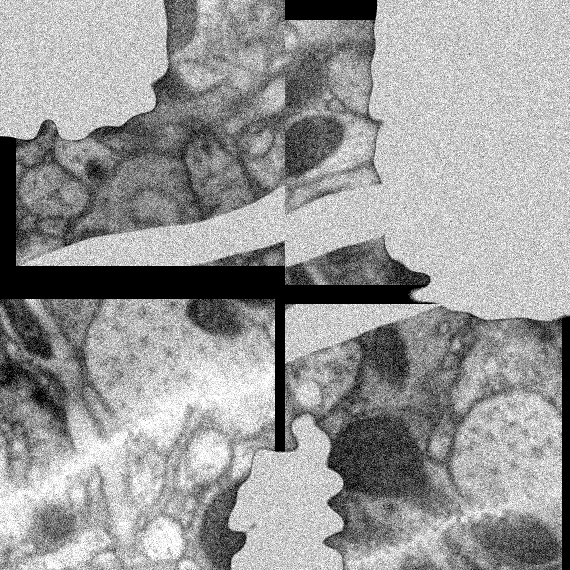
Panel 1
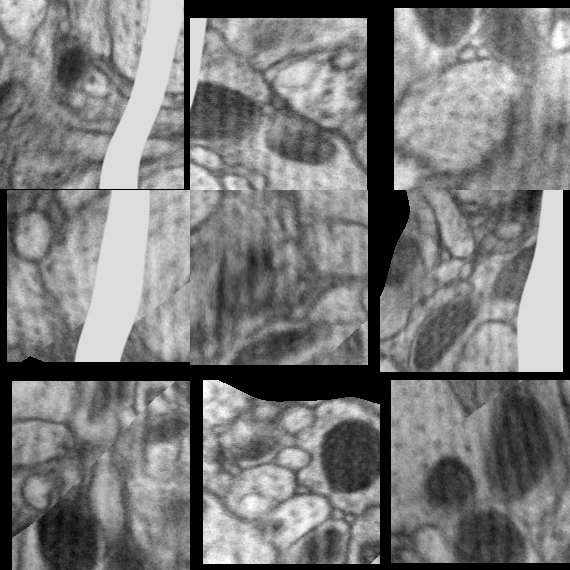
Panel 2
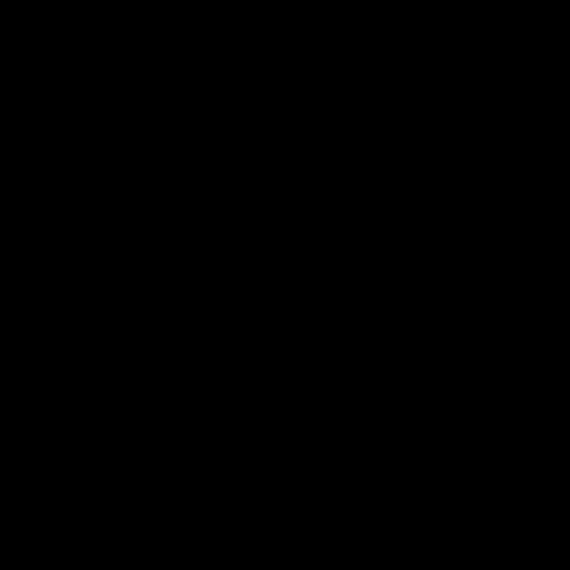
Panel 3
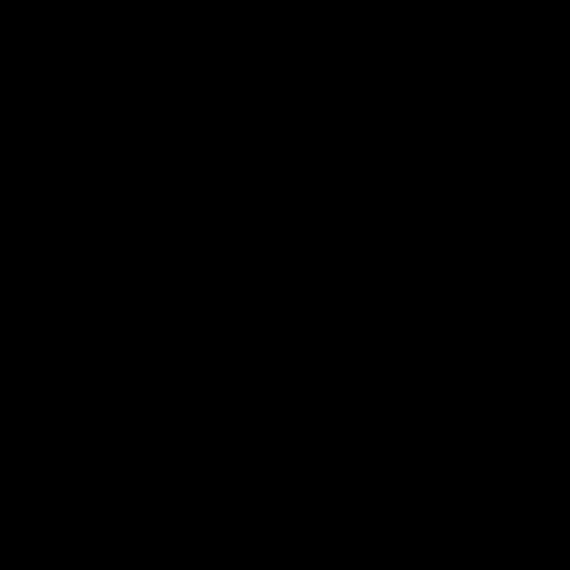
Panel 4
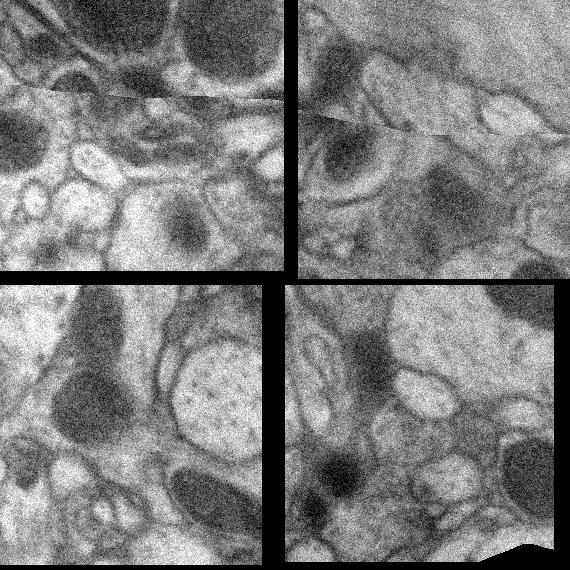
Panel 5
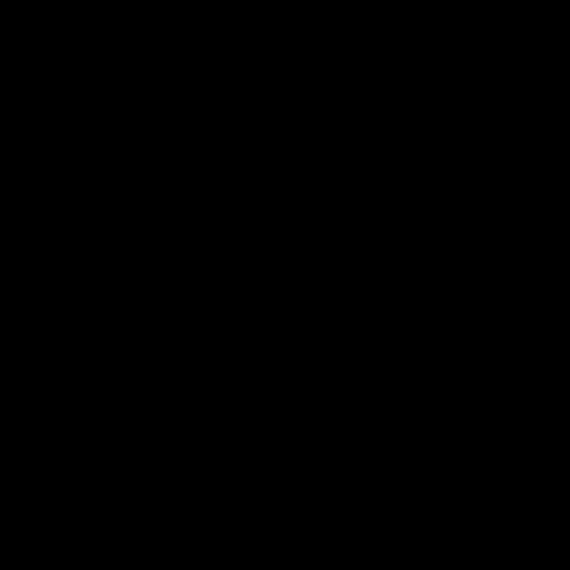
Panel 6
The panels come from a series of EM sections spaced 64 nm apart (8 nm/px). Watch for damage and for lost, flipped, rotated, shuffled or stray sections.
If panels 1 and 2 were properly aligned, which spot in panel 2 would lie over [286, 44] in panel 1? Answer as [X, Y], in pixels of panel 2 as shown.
[557, 35]

